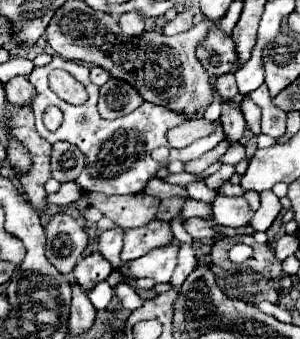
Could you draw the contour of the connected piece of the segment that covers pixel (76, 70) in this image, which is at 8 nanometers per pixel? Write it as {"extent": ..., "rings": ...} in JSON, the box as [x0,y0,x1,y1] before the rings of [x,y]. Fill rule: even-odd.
{"extent":[28,56,184,194],"rings":[[[54,56],[52,62],[42,68],[34,68],[34,72],[28,76],[28,80],[36,88],[36,98],[32,100],[32,108],[34,108],[34,116],[36,116],[36,130],[50,144],[54,144],[56,140],[66,140],[84,152],[86,166],[74,180],[80,190],[94,190],[94,192],[104,192],[104,194],[138,194],[144,190],[146,182],[150,178],[154,178],[156,172],[160,170],[160,164],[156,164],[150,158],[150,152],[158,146],[170,148],[170,144],[166,140],[166,130],[180,124],[184,120],[184,116],[170,112],[164,106],[144,102],[140,108],[136,108],[128,116],[122,116],[118,120],[104,120],[96,108],[98,86],[90,82],[88,74],[90,74],[90,70],[82,62],[64,60],[60,56]],[[54,68],[62,68],[62,70],[70,72],[74,78],[78,78],[80,82],[84,82],[84,86],[88,88],[90,100],[86,100],[82,106],[72,106],[72,104],[60,100],[48,86],[48,74]],[[48,106],[58,106],[64,114],[64,122],[56,132],[46,130],[46,126],[42,124],[42,114],[44,114],[44,108],[48,108]]]}

